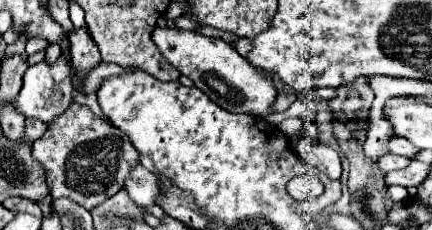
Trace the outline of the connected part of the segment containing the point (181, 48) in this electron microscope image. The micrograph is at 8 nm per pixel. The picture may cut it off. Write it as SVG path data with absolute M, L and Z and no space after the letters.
M158 27L152 33L152 41L160 53L186 77L194 81L216 105L230 113L256 113L264 117L270 113L270 105L276 99L276 87L270 79L260 75L232 45L222 39L204 37L196 31L180 31L174 27Z

